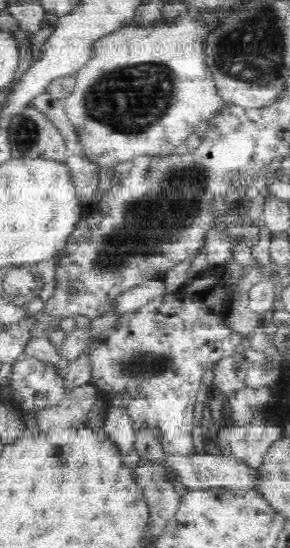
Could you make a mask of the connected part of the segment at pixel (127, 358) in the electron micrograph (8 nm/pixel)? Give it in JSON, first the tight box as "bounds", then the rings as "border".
{"bounds":[91,250,251,457],"border":[[[234,250],[222,263],[215,263],[202,276],[188,278],[179,291],[172,295],[163,294],[147,301],[135,311],[124,315],[120,328],[104,340],[101,340],[91,352],[92,382],[101,393],[107,405],[122,405],[129,410],[135,427],[138,429],[142,422],[151,427],[156,434],[160,433],[165,456],[187,457],[195,454],[193,442],[193,422],[200,407],[195,400],[202,377],[215,361],[223,357],[231,357],[243,353],[250,347],[251,334],[235,331],[228,324],[228,311],[235,298],[242,296],[238,289],[240,281],[246,274],[244,265],[235,261]]]}

